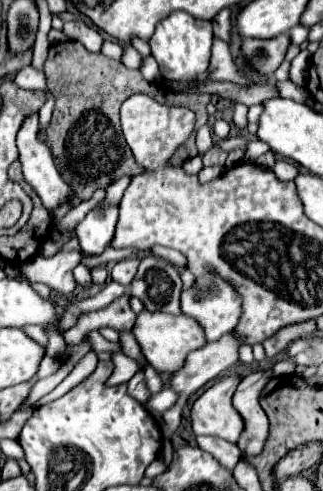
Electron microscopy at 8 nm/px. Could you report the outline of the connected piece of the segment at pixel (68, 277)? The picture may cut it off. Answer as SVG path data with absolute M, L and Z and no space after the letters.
M60 251L52 259L36 255L20 265L20 277L28 283L44 283L56 295L70 295L76 289L72 269L80 263L78 251Z

